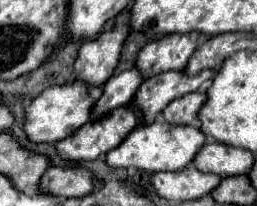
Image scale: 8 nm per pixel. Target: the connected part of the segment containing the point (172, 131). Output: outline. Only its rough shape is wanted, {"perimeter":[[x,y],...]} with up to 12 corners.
{"perimeter":[[164,120],[138,126],[106,154],[146,172],[192,164],[206,136]]}

